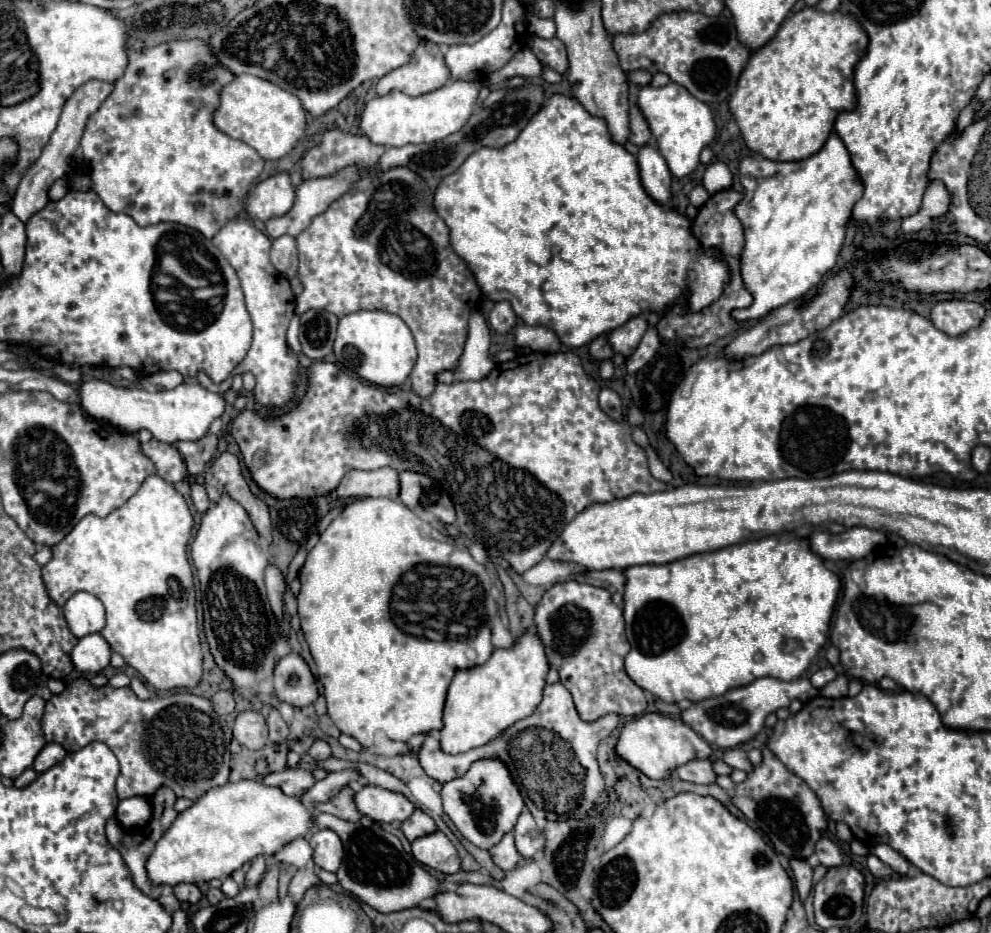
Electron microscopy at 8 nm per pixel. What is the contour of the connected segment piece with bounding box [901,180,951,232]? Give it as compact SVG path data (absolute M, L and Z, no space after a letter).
M931 180L923 194L923 204L917 210L917 214L911 214L903 220L901 232L917 232L925 226L931 226L935 218L941 218L947 214L951 206L951 194L947 186L941 180Z

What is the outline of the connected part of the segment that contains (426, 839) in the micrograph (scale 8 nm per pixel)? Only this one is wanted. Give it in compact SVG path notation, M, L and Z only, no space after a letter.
M439 830L417 838L411 844L411 848L413 848L415 860L421 862L425 867L435 868L435 870L445 872L445 874L455 874L461 866L461 860L457 856L455 846Z

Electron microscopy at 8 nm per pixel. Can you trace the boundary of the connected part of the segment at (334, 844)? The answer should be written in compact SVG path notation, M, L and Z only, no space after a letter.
M317 830L309 840L313 848L313 860L319 868L337 872L343 860L343 844L341 838L333 830Z

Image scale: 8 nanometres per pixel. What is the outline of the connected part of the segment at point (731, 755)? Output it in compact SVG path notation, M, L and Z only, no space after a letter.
M739 748L727 750L723 760L725 760L729 766L733 766L735 770L743 770L743 772L753 770L753 764L751 764L751 762L749 762L749 758L747 758L747 752L743 752L743 750L739 750Z

